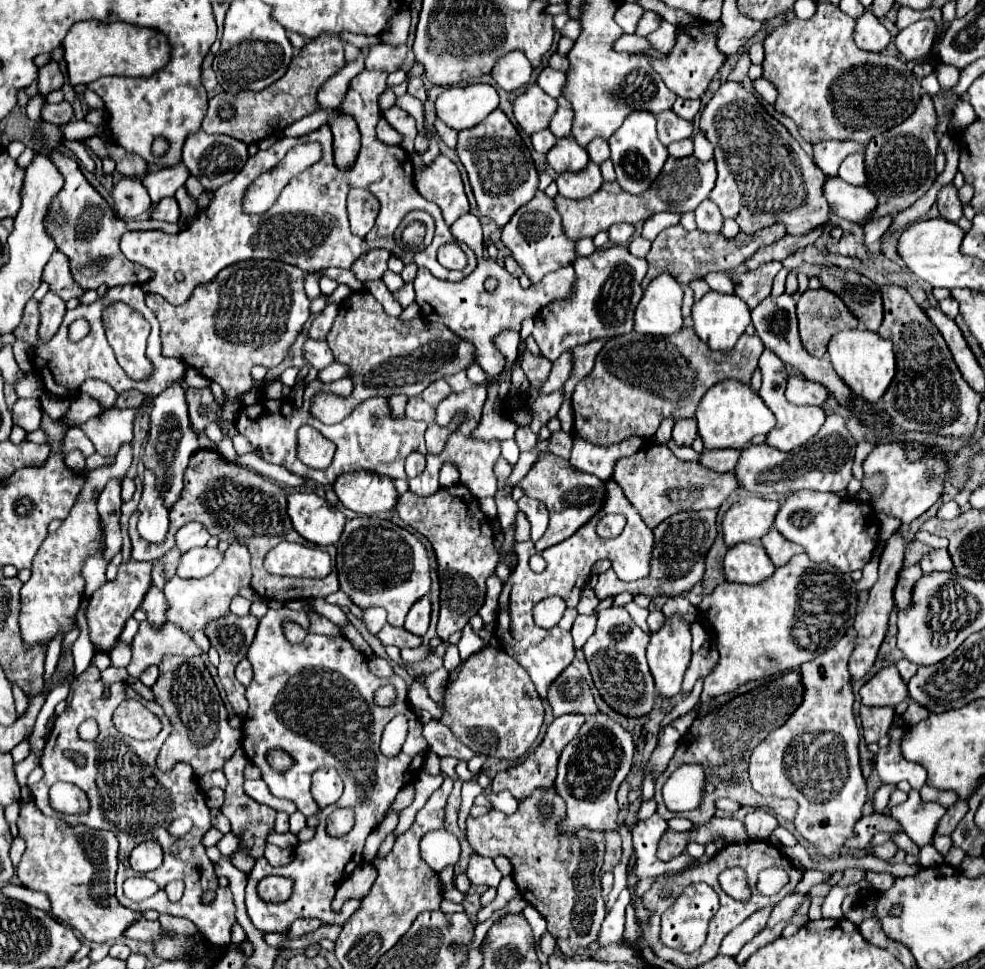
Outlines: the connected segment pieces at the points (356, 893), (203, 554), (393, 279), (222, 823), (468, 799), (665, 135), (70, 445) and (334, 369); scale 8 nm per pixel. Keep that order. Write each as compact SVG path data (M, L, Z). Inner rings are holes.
M357 867L347 879L345 883L339 885L339 889L333 898L331 907L335 912L338 912L347 899L363 899L363 895L369 893L373 881L377 877L377 871L373 867Z
M197 547L189 549L179 563L177 575L179 577L207 577L213 573L223 561L223 553L217 547Z
M385 271L385 275L383 275L383 281L385 281L385 285L389 287L389 291L397 291L397 289L401 289L403 285L405 285L405 281L401 279L401 275L397 275L397 273L393 273L393 271Z
M210 809L212 827L218 829L223 834L231 832L229 820L221 813L220 809Z
M467 781L463 785L463 809L461 809L461 815L459 815L459 827L465 831L465 817L469 815L469 809L473 805L473 799L477 797L477 793L481 793L481 787L473 781Z
M663 111L657 115L657 133L659 133L659 141L663 145L669 145L673 141L691 137L693 135L693 123L687 119L681 119L673 111Z
M73 427L73 429L69 429L69 431L67 431L67 435L65 435L63 447L61 447L61 449L63 449L64 456L66 456L71 449L81 449L81 451L85 453L85 457L89 457L89 455L93 455L93 453L95 453L95 447L93 447L91 439L89 439L81 429L77 429L77 427Z
M333 363L333 365L325 367L323 371L319 371L317 379L319 379L321 383L333 383L333 381L337 381L337 379L341 379L341 377L347 377L347 375L349 375L349 369L345 369L341 363Z

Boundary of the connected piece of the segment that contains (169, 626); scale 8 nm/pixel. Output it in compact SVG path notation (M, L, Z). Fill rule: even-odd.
M147 621L141 623L135 639L133 639L133 659L127 665L129 677L141 677L141 673L151 667L159 665L163 655L203 655L203 649L191 639L189 633L181 631L173 623L165 623L159 629L153 629Z

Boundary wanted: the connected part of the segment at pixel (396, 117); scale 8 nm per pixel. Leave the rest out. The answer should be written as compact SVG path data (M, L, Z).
M391 107L389 111L385 111L383 113L383 117L387 119L387 123L393 127L393 129L397 129L401 135L403 135L403 147L405 147L405 151L409 151L411 155L415 153L415 149L413 149L413 141L415 141L415 135L417 135L417 129L415 129L415 119L407 113L407 111L403 111L401 107Z

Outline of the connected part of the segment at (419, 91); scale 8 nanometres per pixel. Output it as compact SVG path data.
M409 77L409 89L407 89L407 93L413 95L413 97L417 97L417 99L421 99L421 101L425 101L427 89L423 85L423 79L421 77Z

